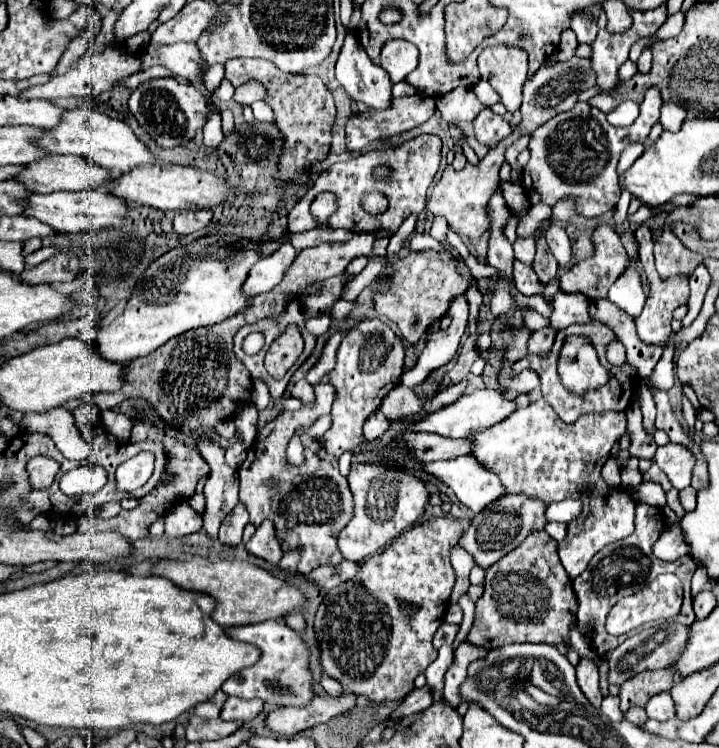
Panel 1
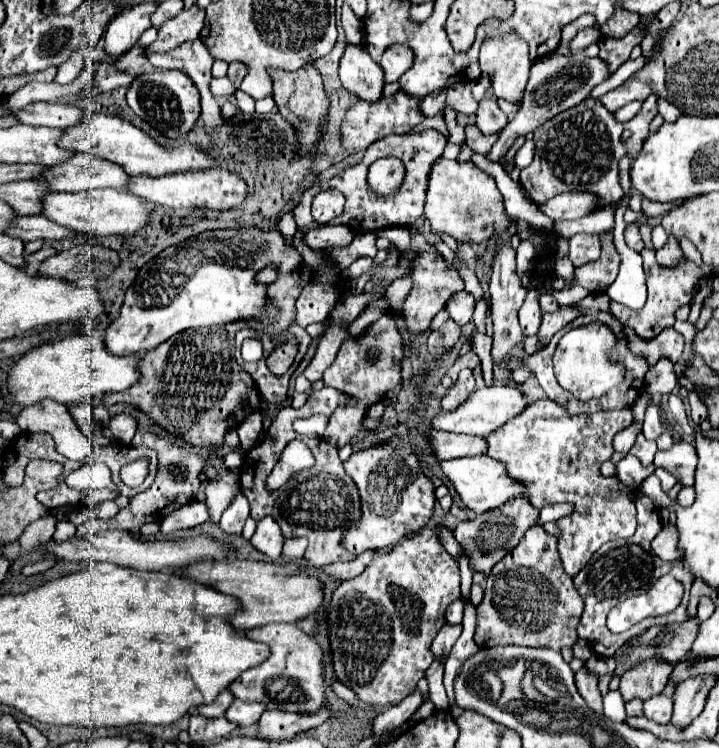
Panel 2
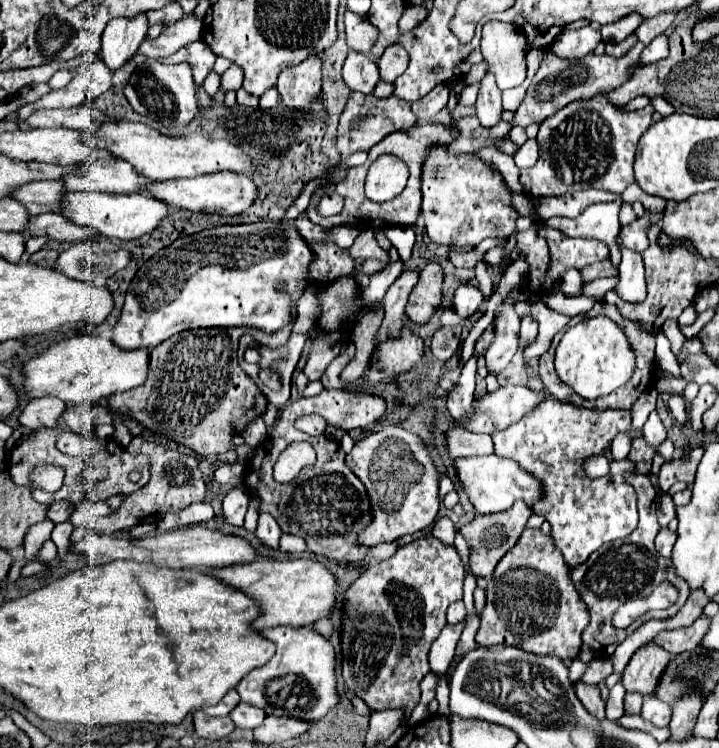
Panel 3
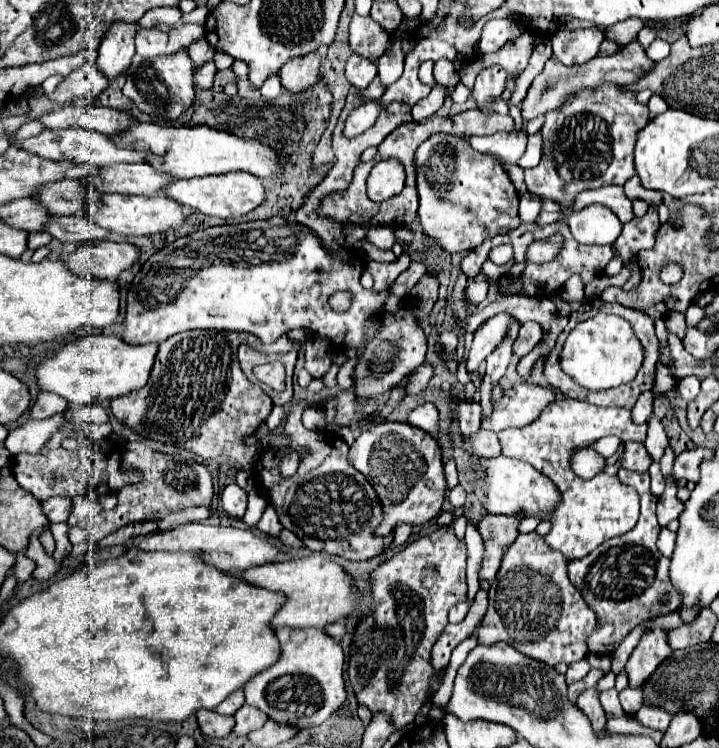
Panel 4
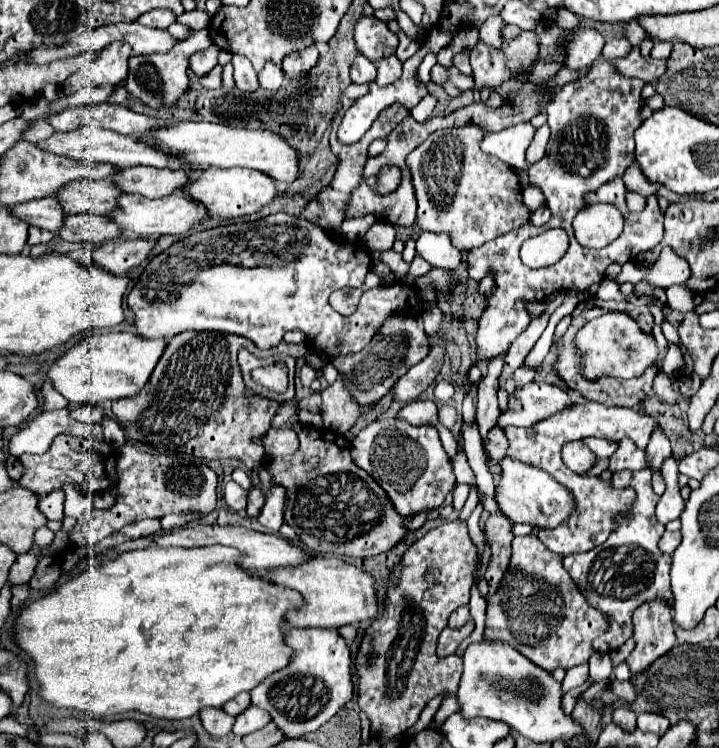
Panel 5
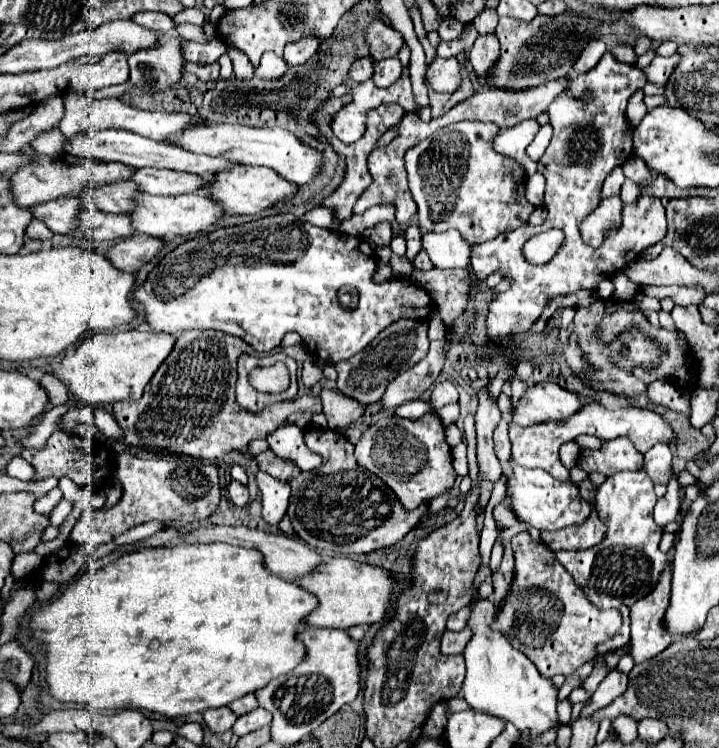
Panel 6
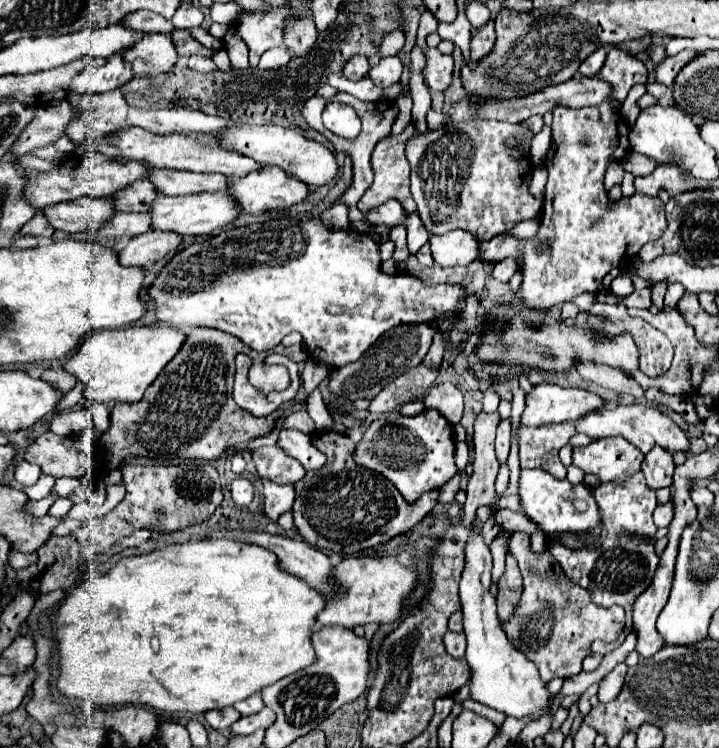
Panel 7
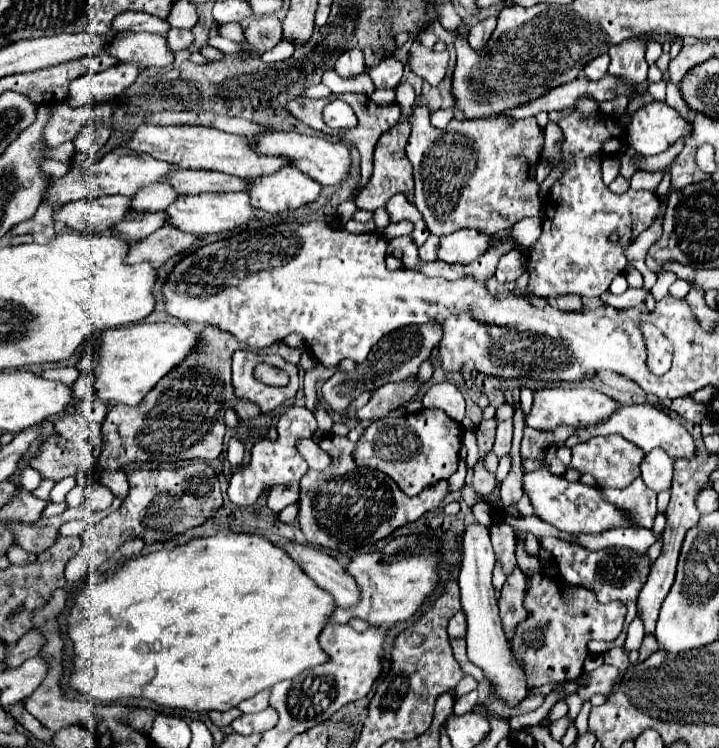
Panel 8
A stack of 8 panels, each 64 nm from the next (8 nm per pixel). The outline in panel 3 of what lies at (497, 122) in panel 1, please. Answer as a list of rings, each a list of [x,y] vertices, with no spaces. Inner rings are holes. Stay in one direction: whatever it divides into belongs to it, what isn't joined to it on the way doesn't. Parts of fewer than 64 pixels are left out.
[[[492,72],[484,74],[480,80],[480,92],[476,100],[476,116],[482,124],[494,126],[502,114],[502,90],[496,86],[496,76]]]

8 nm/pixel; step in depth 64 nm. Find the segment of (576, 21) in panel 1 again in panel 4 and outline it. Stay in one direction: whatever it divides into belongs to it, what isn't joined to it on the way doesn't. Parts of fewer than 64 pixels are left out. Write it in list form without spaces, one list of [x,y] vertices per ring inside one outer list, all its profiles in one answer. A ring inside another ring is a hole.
[[[582,28],[582,30],[558,30],[552,38],[552,50],[554,56],[564,64],[586,64],[594,56],[598,56],[600,44],[604,40],[602,30],[598,28]]]

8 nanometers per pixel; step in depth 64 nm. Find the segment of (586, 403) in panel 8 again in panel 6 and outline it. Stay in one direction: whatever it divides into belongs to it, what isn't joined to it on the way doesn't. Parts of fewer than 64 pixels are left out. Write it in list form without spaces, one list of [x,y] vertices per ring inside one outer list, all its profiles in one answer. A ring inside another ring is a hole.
[[[554,382],[530,384],[524,392],[514,422],[520,426],[534,426],[548,420],[564,420],[586,406],[580,394],[564,390]]]

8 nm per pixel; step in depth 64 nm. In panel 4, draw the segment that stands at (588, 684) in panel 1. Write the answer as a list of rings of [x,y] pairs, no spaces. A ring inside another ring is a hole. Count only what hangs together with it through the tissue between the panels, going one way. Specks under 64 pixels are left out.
[[[594,688],[582,692],[582,694],[578,696],[576,706],[582,710],[582,714],[588,716],[588,720],[592,722],[592,728],[594,728],[596,732],[602,732],[602,728],[604,728],[604,724],[606,724],[606,714],[604,714],[604,710],[602,710],[602,706],[600,706],[598,692],[596,692]]]

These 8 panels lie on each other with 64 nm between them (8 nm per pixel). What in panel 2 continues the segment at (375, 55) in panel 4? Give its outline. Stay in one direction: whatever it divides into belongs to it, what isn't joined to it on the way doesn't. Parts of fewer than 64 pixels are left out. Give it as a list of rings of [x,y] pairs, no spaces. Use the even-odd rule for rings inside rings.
[[[344,4],[344,8],[342,8],[342,28],[344,28],[346,40],[350,44],[362,46],[362,42],[364,42],[364,26],[362,26],[362,20],[350,10],[348,4]]]

